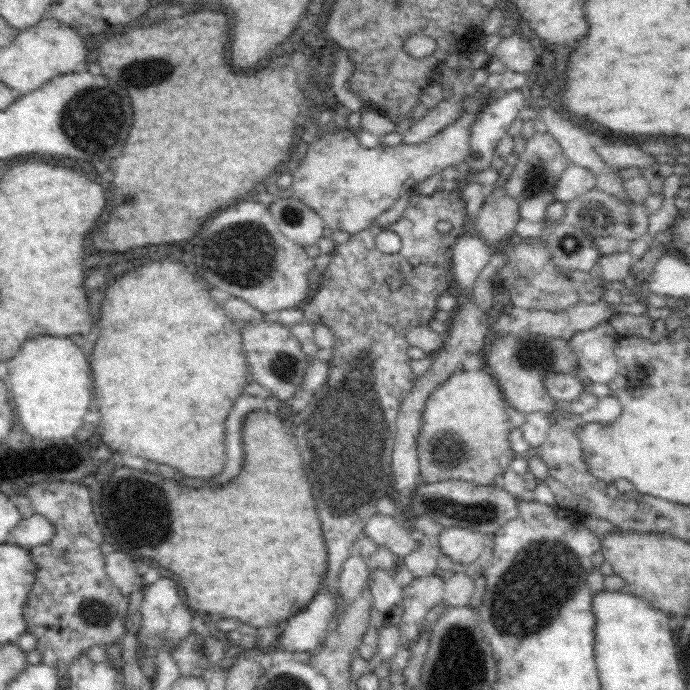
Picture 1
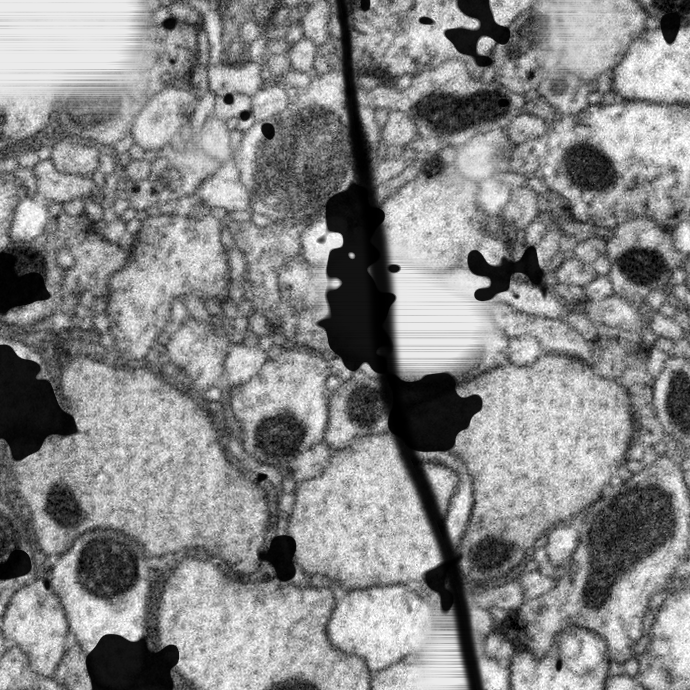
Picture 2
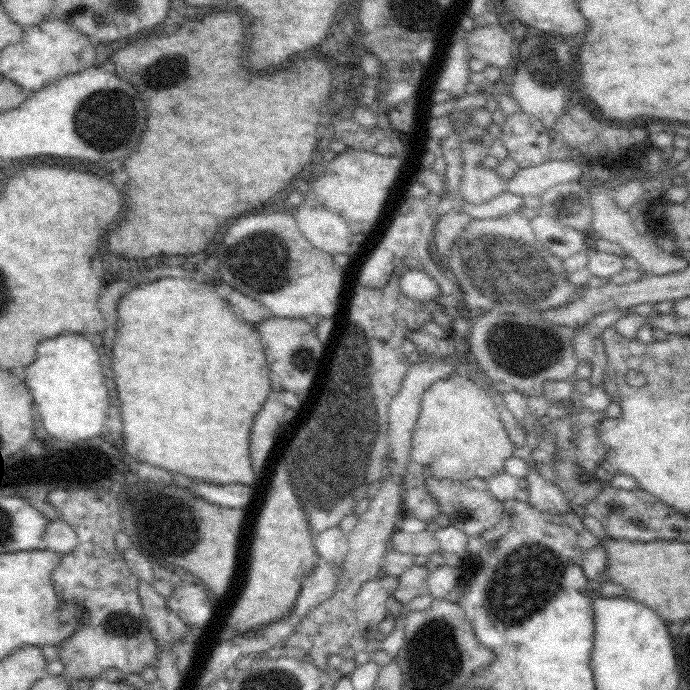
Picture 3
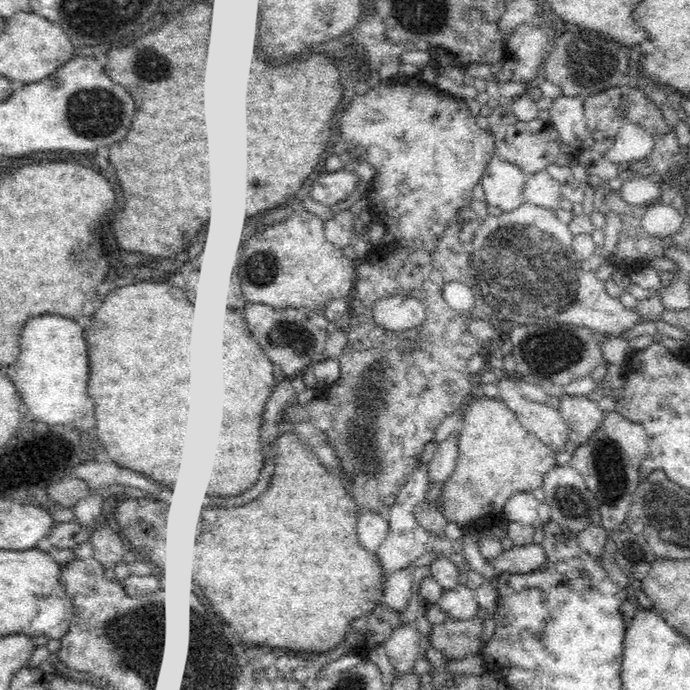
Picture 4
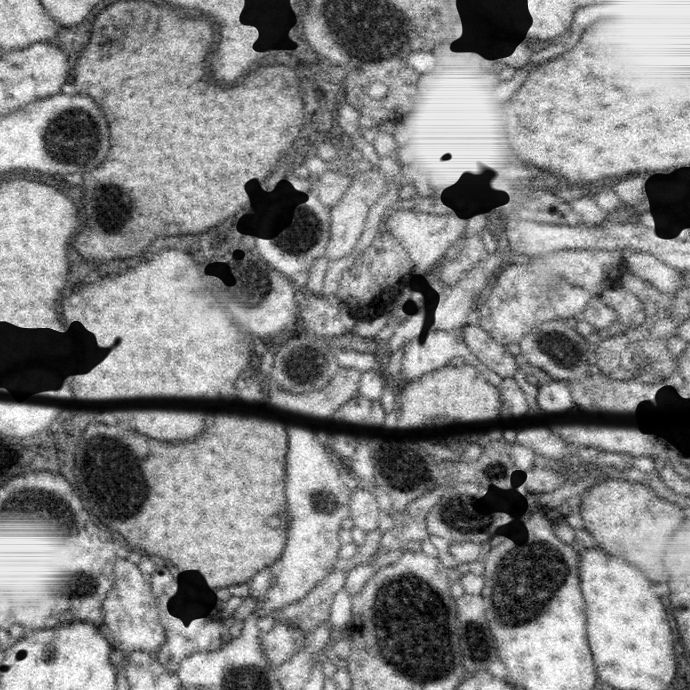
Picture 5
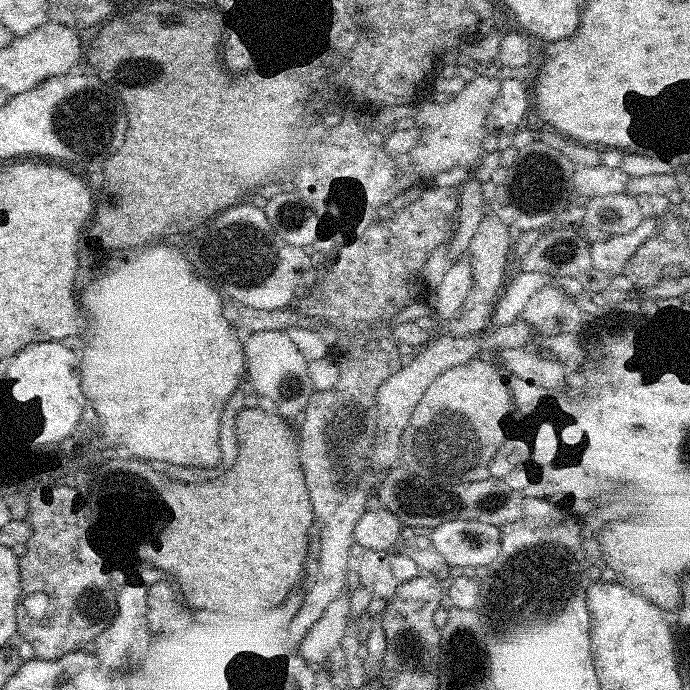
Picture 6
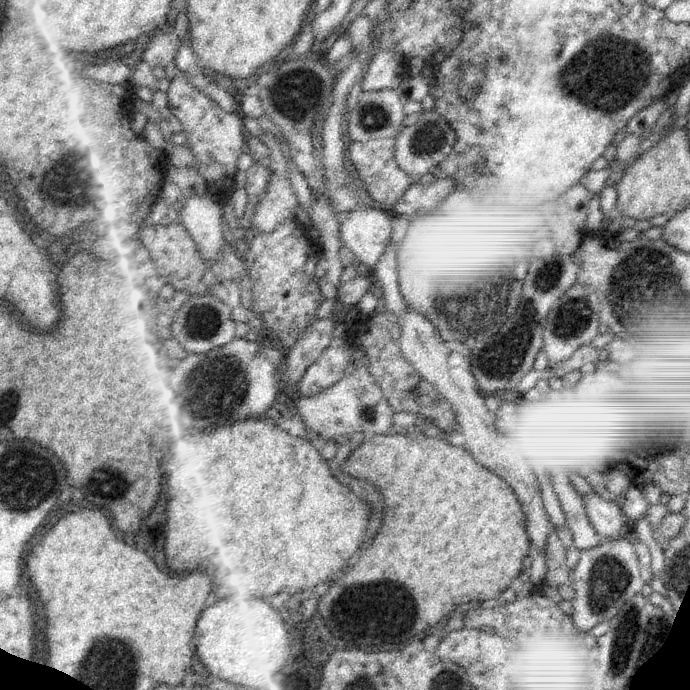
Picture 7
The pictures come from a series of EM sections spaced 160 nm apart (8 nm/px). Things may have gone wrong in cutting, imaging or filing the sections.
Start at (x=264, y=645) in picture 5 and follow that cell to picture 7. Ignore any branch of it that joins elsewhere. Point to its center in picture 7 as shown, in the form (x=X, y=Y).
(x=585, y=536)

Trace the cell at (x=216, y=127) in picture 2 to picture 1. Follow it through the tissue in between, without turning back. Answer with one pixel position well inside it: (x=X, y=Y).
(x=575, y=181)

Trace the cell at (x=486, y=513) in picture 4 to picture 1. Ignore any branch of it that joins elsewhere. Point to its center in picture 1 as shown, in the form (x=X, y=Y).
(x=464, y=435)

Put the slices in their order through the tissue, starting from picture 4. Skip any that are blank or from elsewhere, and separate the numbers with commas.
4, 2, 3, 1, 6, 7, 5

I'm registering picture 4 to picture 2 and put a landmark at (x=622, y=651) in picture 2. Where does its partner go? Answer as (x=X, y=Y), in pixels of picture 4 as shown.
(x=47, y=651)

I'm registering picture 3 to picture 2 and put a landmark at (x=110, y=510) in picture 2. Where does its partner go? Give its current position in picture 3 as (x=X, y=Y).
(x=173, y=117)

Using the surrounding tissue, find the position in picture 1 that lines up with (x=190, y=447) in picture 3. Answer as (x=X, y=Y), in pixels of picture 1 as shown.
(x=169, y=440)

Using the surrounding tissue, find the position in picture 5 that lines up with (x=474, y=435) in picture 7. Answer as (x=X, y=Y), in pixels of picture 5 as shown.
(x=323, y=483)

